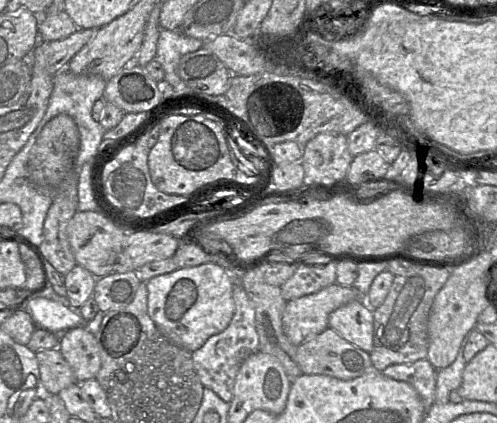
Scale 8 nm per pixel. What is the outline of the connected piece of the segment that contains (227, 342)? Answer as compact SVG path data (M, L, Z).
M240 283L233 287L234 314L229 325L220 333L212 335L202 347L192 352L195 370L204 387L210 388L223 401L229 403L233 398L233 387L237 372L244 360L259 350L259 336L255 327L255 309L252 301Z

